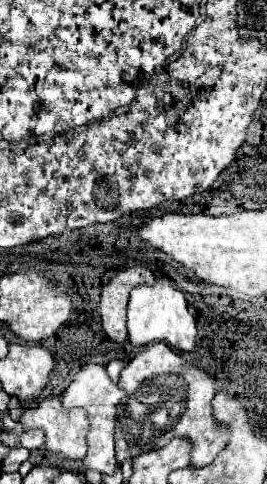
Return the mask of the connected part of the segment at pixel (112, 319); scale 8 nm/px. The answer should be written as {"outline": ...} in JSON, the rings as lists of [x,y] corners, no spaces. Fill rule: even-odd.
{"outline":[[[132,266],[116,272],[106,286],[102,286],[100,316],[106,336],[114,342],[126,340],[126,304],[130,290],[144,282],[154,282],[156,276],[148,266]]]}

